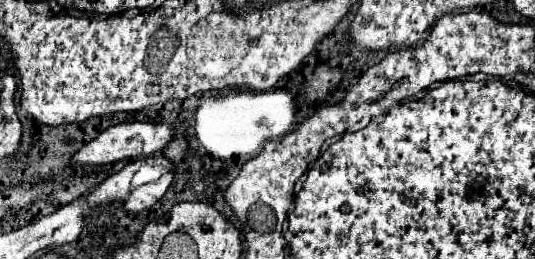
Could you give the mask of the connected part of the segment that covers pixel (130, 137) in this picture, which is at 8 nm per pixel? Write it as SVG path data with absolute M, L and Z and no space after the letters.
M141 121L119 123L99 133L93 141L85 143L71 159L71 165L107 165L123 159L133 159L133 157L149 157L161 151L171 141L171 137L173 137L173 127L163 123L141 123Z

